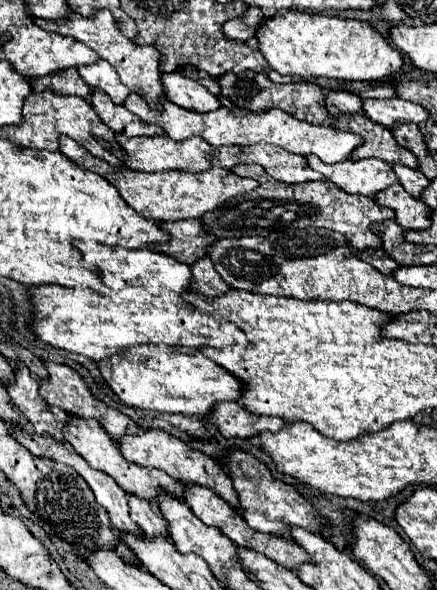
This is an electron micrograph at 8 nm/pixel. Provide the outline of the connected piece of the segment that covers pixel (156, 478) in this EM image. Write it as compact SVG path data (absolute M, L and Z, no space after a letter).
M68 413L68 423L66 423L66 429L62 429L62 435L74 447L74 451L78 451L94 469L100 469L100 471L108 473L124 491L134 493L134 495L138 495L142 499L154 499L156 497L156 487L164 487L172 495L182 497L184 487L182 487L180 481L176 481L168 473L162 473L160 469L146 469L142 465L134 465L132 461L126 461L120 455L114 441L110 439L110 435L96 421L86 421L84 417L74 417L74 415Z

